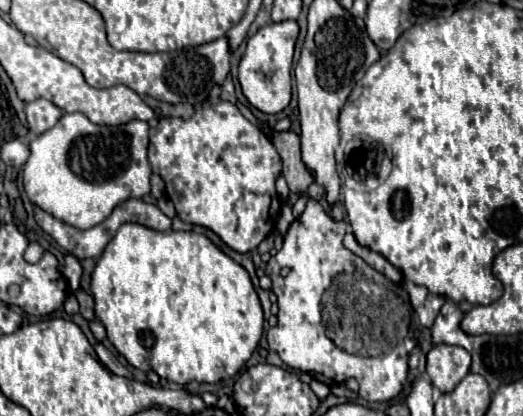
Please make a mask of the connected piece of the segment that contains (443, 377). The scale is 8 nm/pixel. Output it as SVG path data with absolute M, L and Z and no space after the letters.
M438 344L428 352L426 374L440 392L452 392L470 372L470 354L462 346Z

